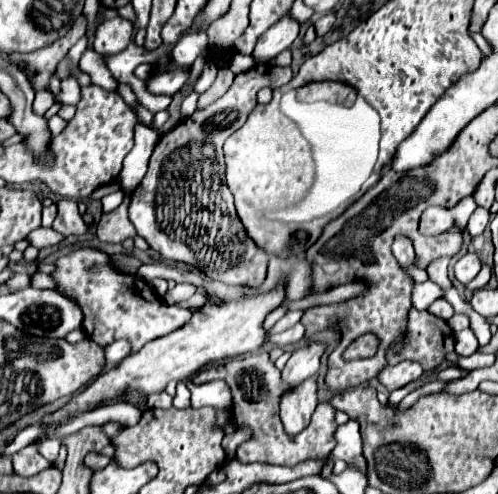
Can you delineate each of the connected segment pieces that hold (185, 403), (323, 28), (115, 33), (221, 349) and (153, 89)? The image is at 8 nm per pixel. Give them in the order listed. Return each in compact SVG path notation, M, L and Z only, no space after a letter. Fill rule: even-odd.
M179 383L179 385L177 385L177 393L175 393L175 397L173 397L173 407L175 407L175 409L189 407L189 397L191 397L191 393L189 393L187 385L185 385L185 383Z
M329 13L329 15L323 15L323 17L319 17L315 23L313 23L313 27L315 27L315 33L317 33L317 37L321 37L321 35L325 35L329 29L331 29L331 25L333 25L333 21L335 21L335 13Z
M115 17L115 19L105 19L97 31L95 31L95 39L93 39L93 49L97 53L119 53L119 49L127 47L133 35L133 25L131 21L123 19L123 17Z
M279 281L277 287L265 295L251 295L239 301L231 301L231 299L219 301L219 303L209 301L201 305L193 313L191 321L187 321L183 327L155 341L149 341L145 347L141 347L141 351L131 353L115 369L99 375L83 393L75 395L63 409L45 415L43 423L63 421L79 413L85 413L95 403L105 399L115 399L127 389L137 389L143 395L163 391L169 381L189 381L209 361L257 351L267 339L267 331L263 329L265 317L273 309L277 309L283 301L285 301L285 281Z
M175 69L175 71L167 71L167 73L159 73L157 77L147 77L145 85L147 85L147 91L153 93L153 95L175 95L181 85L185 83L189 73L183 73L181 69Z

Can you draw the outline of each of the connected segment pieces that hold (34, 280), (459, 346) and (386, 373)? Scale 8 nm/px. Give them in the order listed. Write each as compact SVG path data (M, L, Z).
M35 273L35 275L31 277L31 287L35 287L35 289L55 289L55 291L59 291L57 285L55 285L55 281L53 281L53 277L49 277L49 275L45 275L45 273Z
M465 329L455 335L455 353L457 355L467 357L467 355L473 355L477 349L479 349L479 343L477 343L477 337L471 329Z
M401 361L395 367L385 367L381 371L379 379L389 391L395 391L395 389L411 383L413 379L421 377L421 373L423 373L423 369L415 361Z

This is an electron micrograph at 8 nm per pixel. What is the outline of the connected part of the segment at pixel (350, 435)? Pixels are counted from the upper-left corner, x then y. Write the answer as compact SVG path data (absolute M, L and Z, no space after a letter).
M347 421L345 425L339 425L335 439L337 439L337 447L333 449L333 457L345 461L349 469L367 473L367 461L361 451L359 425L355 425L355 421Z

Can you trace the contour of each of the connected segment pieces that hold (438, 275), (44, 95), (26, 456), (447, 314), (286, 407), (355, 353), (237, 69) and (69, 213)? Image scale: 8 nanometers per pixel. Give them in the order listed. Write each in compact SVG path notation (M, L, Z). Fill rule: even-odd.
M441 257L441 259L435 259L427 265L427 275L431 281L435 281L437 285L441 287L451 287L451 281L447 277L447 265L449 265L449 257Z
M39 91L35 93L35 101L33 101L33 113L35 115L45 115L45 111L53 105L53 97L49 91Z
M37 445L25 447L13 455L13 471L21 477L33 477L49 469L49 461L37 453Z
M441 299L441 301L435 301L427 311L431 311L431 313L437 315L437 317L443 317L445 321L451 319L451 315L453 315L453 307L451 307L447 301L443 301L443 299Z
M317 373L297 387L289 389L281 399L281 421L289 435L297 435L303 431L317 405Z
M363 335L363 337L359 337L359 341L355 341L345 351L345 357L347 359L359 359L359 357L365 357L365 355L373 355L375 349L377 349L377 339L373 335Z
M235 55L235 57L229 61L229 69L231 69L235 75L249 71L253 65L255 65L255 61L253 61L251 55Z
M63 199L57 203L59 213L53 221L53 229L59 231L61 235L83 235L89 231L87 223L83 221L83 217L77 211L77 201L73 199Z

